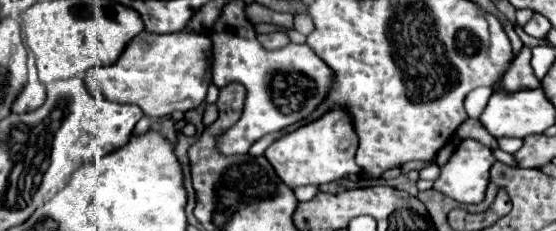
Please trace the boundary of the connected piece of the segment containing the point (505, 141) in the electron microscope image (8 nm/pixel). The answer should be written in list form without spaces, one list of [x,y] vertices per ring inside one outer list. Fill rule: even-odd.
[[[499,138],[497,144],[503,152],[509,152],[509,154],[515,154],[523,146],[523,142],[519,138]]]

